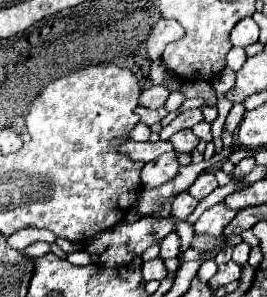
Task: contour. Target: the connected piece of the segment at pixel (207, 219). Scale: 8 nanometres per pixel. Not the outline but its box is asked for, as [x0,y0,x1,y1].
[195,203,237,237]

